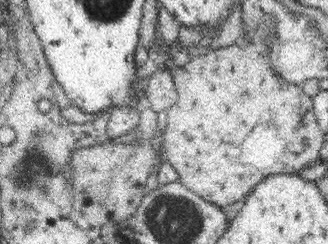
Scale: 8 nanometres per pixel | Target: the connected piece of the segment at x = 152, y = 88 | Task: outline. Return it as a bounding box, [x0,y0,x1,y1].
[141,69,178,113]

